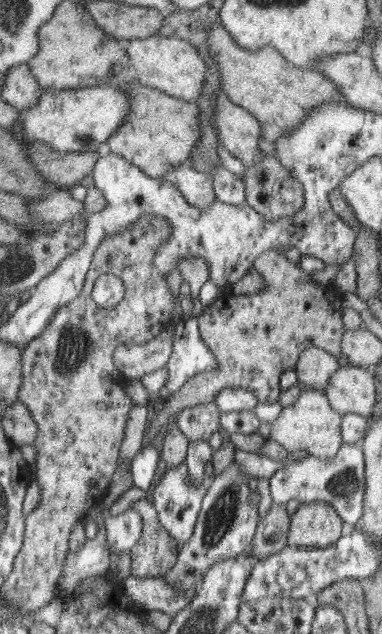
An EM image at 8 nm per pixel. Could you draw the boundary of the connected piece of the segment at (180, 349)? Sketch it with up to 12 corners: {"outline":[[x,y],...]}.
{"outline":[[197,318],[173,330],[168,382],[159,391],[159,407],[197,374],[217,368],[202,339]]}

